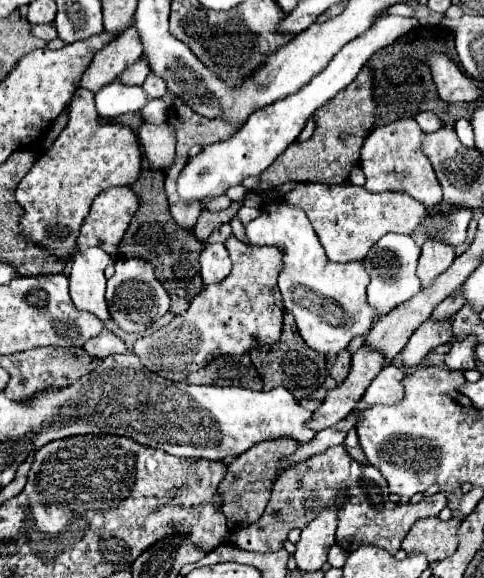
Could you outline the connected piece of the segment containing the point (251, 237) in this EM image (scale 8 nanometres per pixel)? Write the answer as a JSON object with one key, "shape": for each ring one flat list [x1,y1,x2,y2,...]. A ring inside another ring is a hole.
{"shape":[[284,202,266,204,262,208,262,214,256,220,251,221,245,227,245,230,248,242,254,244,254,246,282,244,286,248,284,270,280,272,278,286,280,286,280,292,282,292,282,298,284,298,284,308,294,314,298,332,312,350,324,352,324,354,338,354,340,350,344,350,350,344,350,340,354,336,366,334,372,328,374,316,372,316,372,310,366,304,366,286,370,282,370,276,364,270,364,264,362,262,350,262,350,264,330,262,324,254,324,248,322,248,314,228,312,228,308,216,300,208,292,208]]}

